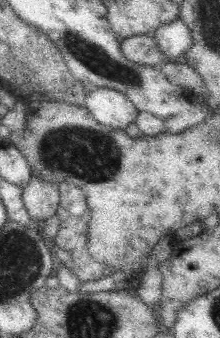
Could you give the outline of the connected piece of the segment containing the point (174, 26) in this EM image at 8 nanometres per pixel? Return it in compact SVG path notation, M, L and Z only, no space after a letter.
M179 19L162 24L150 36L163 56L166 56L167 62L174 62L178 56L184 56L193 40L190 30Z

